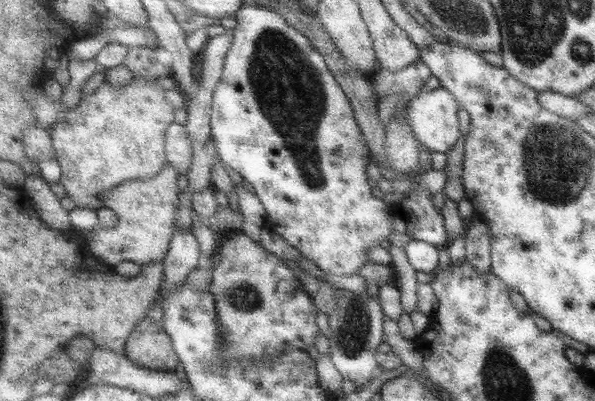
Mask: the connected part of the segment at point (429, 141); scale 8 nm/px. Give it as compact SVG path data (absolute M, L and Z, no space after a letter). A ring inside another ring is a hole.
M442 86L421 94L408 105L413 132L430 151L447 154L459 140L458 107L459 101L453 93Z

